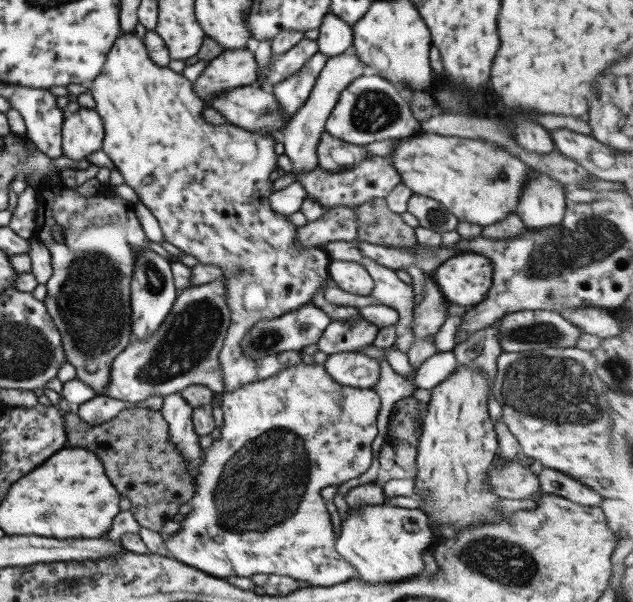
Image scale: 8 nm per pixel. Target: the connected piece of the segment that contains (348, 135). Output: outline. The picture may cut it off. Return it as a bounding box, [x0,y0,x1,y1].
[325,72,420,145]

